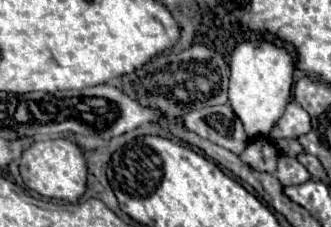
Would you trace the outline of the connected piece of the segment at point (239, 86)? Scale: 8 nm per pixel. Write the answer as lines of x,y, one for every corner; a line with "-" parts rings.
242,39
236,43
230,57
230,105
244,123
250,137
266,137
272,125
280,119
292,97
296,73
294,55
266,39

